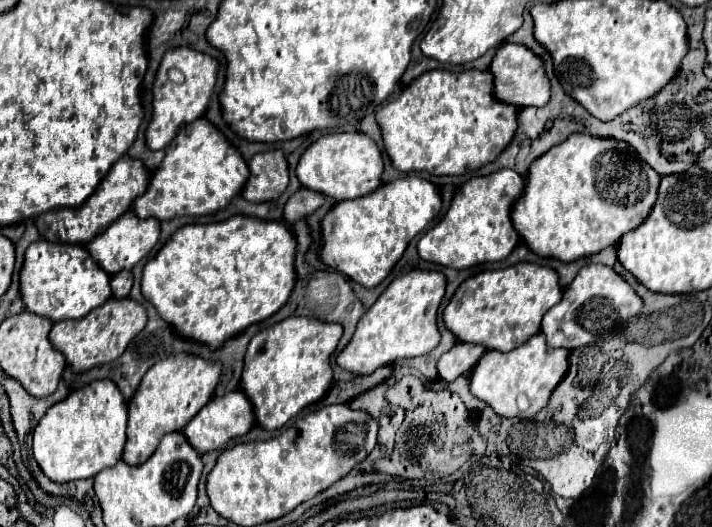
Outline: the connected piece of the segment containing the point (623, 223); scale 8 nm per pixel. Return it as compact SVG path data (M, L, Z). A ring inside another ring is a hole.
M574 133L564 143L552 147L530 165L526 187L516 203L518 207L512 209L510 219L530 251L542 257L554 257L568 263L580 257L594 255L610 245L616 245L622 233L628 233L638 225L642 225L656 203L658 183L660 183L660 175L646 161L642 161L636 155L634 147L630 147L628 143ZM610 155L614 159L612 163L614 167L604 167L600 159L608 159ZM612 185L614 185L614 193L606 197Z

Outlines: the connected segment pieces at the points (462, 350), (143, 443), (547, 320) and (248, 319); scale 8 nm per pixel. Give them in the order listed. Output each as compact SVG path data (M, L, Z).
M458 341L450 351L446 351L440 359L438 359L438 377L446 383L454 381L460 375L466 375L474 369L474 365L478 363L478 359L484 355L484 347L482 345L474 345L474 343L462 343Z
M188 353L172 355L170 359L162 359L150 367L128 403L126 445L122 461L128 465L142 465L154 453L166 433L182 431L184 425L210 401L220 377L220 369L220 363L204 361L202 357Z
M586 265L568 285L558 305L554 305L544 315L542 333L548 341L548 347L576 349L582 345L590 345L598 339L618 337L628 319L638 315L640 309L642 309L642 299L614 269L606 265Z
M234 215L220 223L184 225L144 265L142 295L182 337L204 343L206 347L216 351L230 337L238 335L252 323L268 319L286 303L296 283L294 255L296 239L292 231L284 227L284 223Z

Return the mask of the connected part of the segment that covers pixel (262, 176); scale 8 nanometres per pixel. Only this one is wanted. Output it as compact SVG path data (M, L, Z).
M280 149L254 155L248 169L250 177L240 193L246 201L272 201L284 193L288 185L288 163Z

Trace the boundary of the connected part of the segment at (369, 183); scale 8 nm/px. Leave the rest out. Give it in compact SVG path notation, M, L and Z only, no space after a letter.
M328 133L316 139L300 157L296 167L296 177L302 187L324 193L334 201L358 199L380 187L382 175L382 155L378 145L364 133Z

